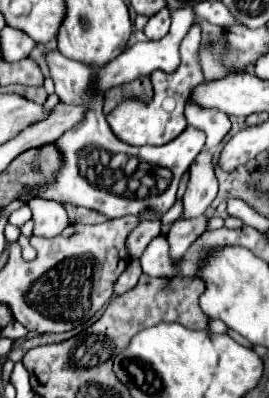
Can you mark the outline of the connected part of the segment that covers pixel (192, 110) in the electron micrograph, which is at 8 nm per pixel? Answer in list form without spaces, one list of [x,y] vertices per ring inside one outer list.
[[[194,102],[186,104],[186,120],[188,124],[206,132],[206,148],[216,150],[224,136],[230,132],[232,122],[230,116],[224,112],[214,112],[210,108],[200,108]]]

